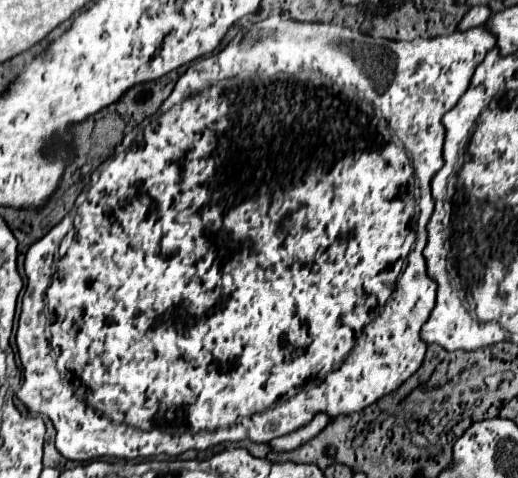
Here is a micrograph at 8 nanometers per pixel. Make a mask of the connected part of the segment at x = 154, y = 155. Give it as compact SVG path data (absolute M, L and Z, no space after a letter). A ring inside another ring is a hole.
M274 17L274 19L260 21L260 25L258 25L258 29L254 33L242 31L240 33L240 41L238 41L238 35L236 35L230 41L230 45L224 51L220 51L216 57L212 55L212 57L202 59L196 65L190 65L188 71L178 79L172 95L160 107L162 111L158 115L150 117L150 123L132 139L132 143L128 147L120 147L120 151L114 155L110 165L100 173L98 183L90 187L86 201L76 209L72 229L66 233L66 237L64 237L64 221L62 221L48 235L44 235L40 241L36 241L36 245L32 245L28 249L28 253L26 253L28 287L26 287L26 293L24 293L24 305L22 305L18 333L16 333L16 345L18 345L18 353L20 353L20 363L22 363L22 369L24 369L24 383L18 389L16 397L26 405L28 413L50 417L50 421L52 421L52 425L56 429L56 449L66 459L92 461L92 459L98 459L98 457L118 457L118 459L138 459L138 457L156 457L156 455L176 457L176 455L180 455L180 453L184 453L188 449L204 451L206 447L222 443L222 441L250 439L250 441L256 441L256 443L270 443L276 437L282 437L286 433L292 433L292 431L300 429L302 425L306 425L320 411L326 411L332 419L342 415L342 413L360 411L360 409L368 407L370 403L378 401L380 397L396 391L412 373L416 373L418 367L422 365L422 359L424 359L424 353L426 353L426 343L422 343L422 339L420 339L420 329L428 321L428 317L430 317L430 313L434 309L434 301L436 301L436 283L426 275L426 261L424 261L422 249L426 247L426 223L428 223L428 219L430 219L430 215L434 211L434 199L432 199L432 193L430 193L430 179L432 179L432 173L436 173L436 169L442 167L444 127L442 127L440 119L466 93L476 65L484 59L486 51L490 51L494 45L496 45L496 37L486 29L486 25L468 29L464 33L456 31L452 35L434 37L434 39L388 41L388 39L376 39L376 37L364 35L360 31L352 31L348 27L342 27L342 25L298 23L298 21L290 21L290 19L288 21L286 19L276 21L276 17ZM274 69L278 73L276 87L270 85ZM414 175L418 179L418 189L420 189L420 199L418 199L420 213L416 217L416 225L414 225L414 203L416 203L414 201L414 187L416 187Z

